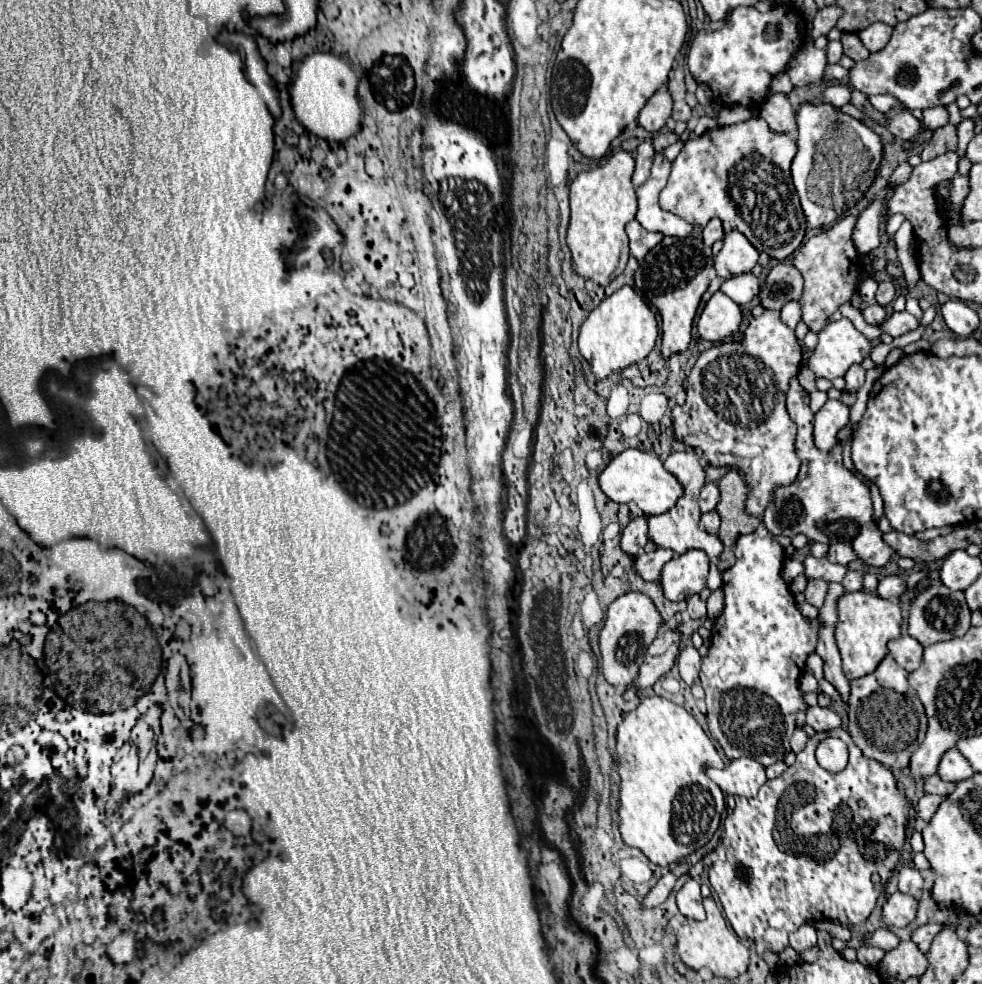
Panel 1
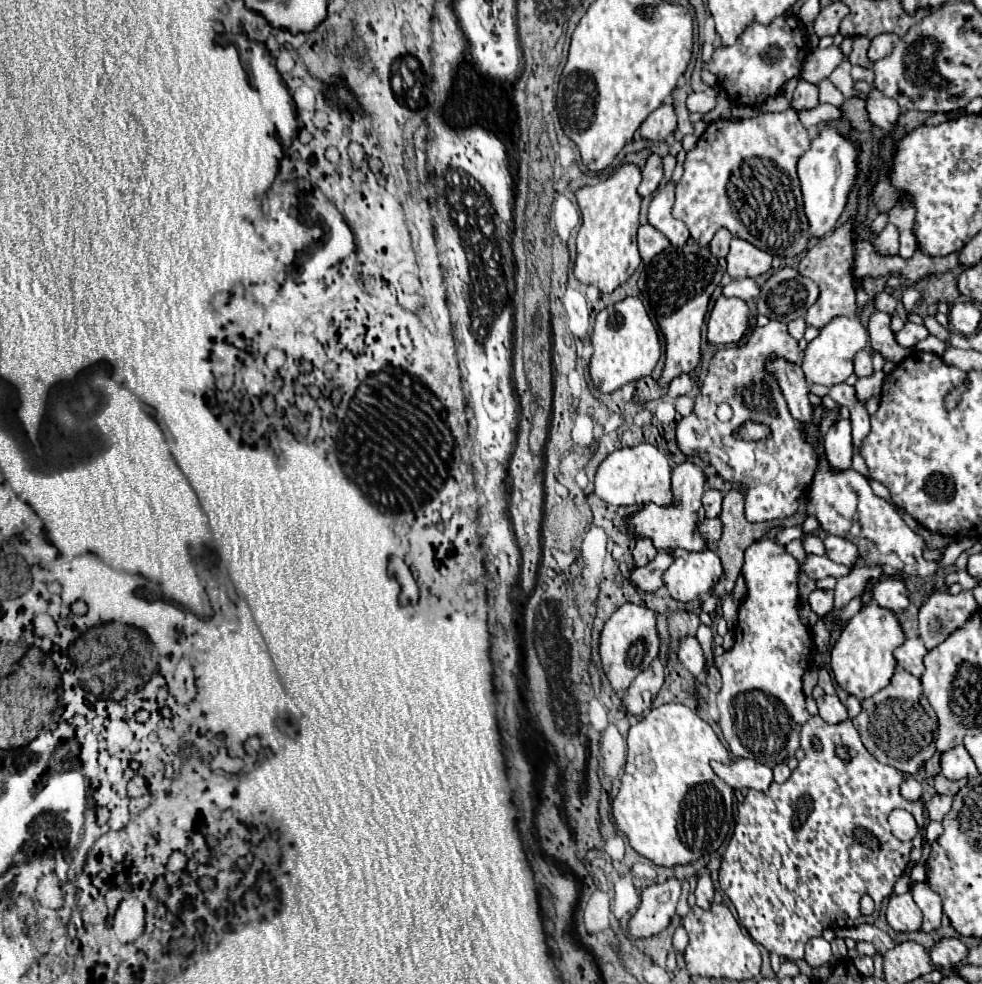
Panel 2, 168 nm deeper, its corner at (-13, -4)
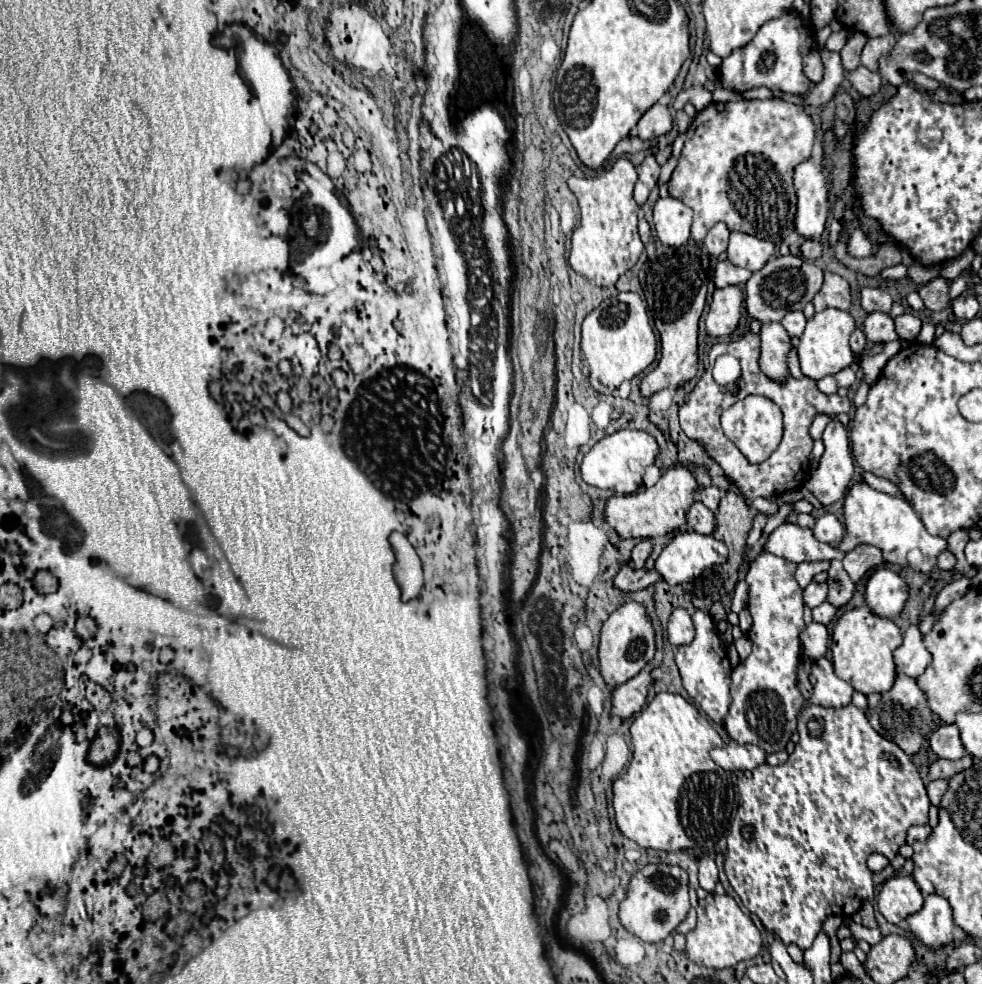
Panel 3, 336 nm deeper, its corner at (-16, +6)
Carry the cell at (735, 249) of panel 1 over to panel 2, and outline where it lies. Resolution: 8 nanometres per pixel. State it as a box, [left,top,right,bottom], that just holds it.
[727,238,771,278]

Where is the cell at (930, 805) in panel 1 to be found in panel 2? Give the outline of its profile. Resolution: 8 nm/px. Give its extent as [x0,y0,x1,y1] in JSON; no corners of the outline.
[927,794,953,822]

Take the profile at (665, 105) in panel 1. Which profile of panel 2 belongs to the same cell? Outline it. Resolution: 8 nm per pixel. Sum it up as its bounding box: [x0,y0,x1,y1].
[641,104,677,140]

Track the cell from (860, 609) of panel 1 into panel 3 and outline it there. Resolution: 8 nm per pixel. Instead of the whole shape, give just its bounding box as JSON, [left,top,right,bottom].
[832,606,902,694]

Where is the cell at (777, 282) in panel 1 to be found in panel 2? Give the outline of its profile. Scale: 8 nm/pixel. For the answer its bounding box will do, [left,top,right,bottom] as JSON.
[757,266,817,324]

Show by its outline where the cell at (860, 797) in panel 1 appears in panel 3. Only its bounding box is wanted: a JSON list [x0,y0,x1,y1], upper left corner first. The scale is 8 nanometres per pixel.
[724,704,930,950]

